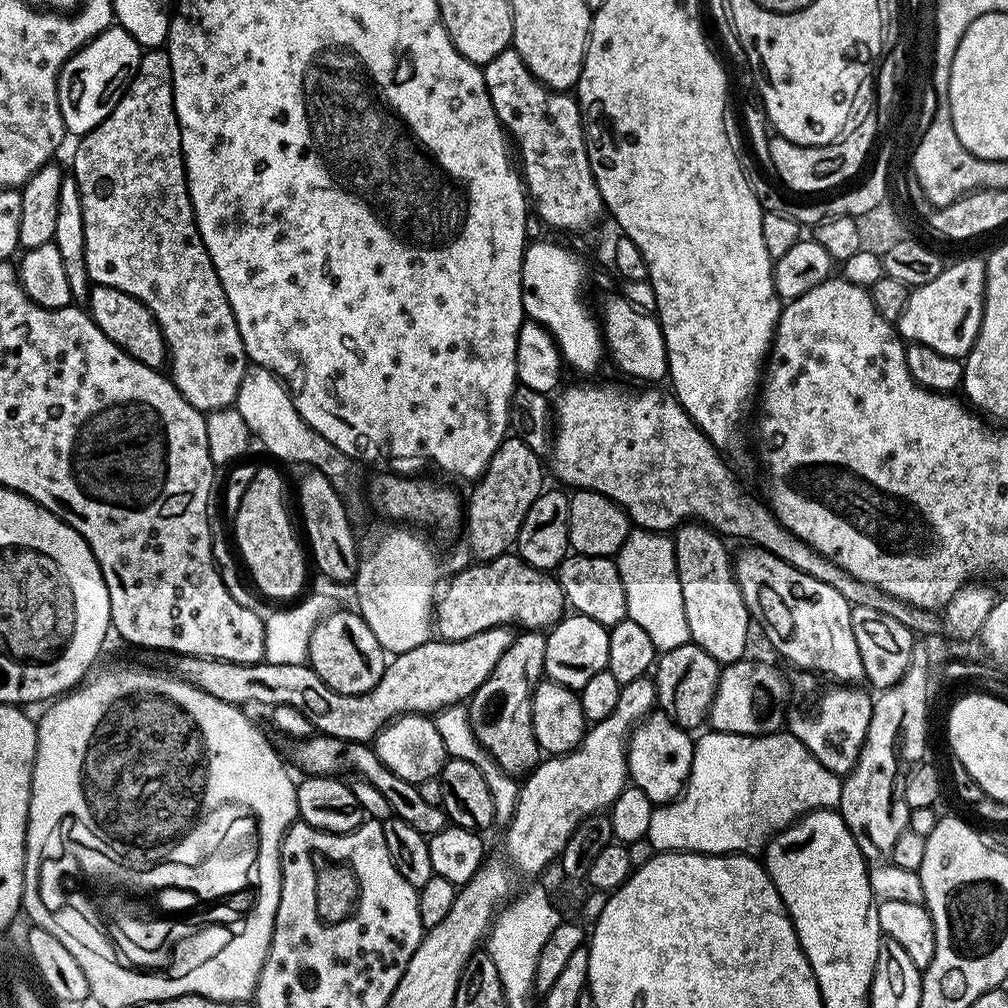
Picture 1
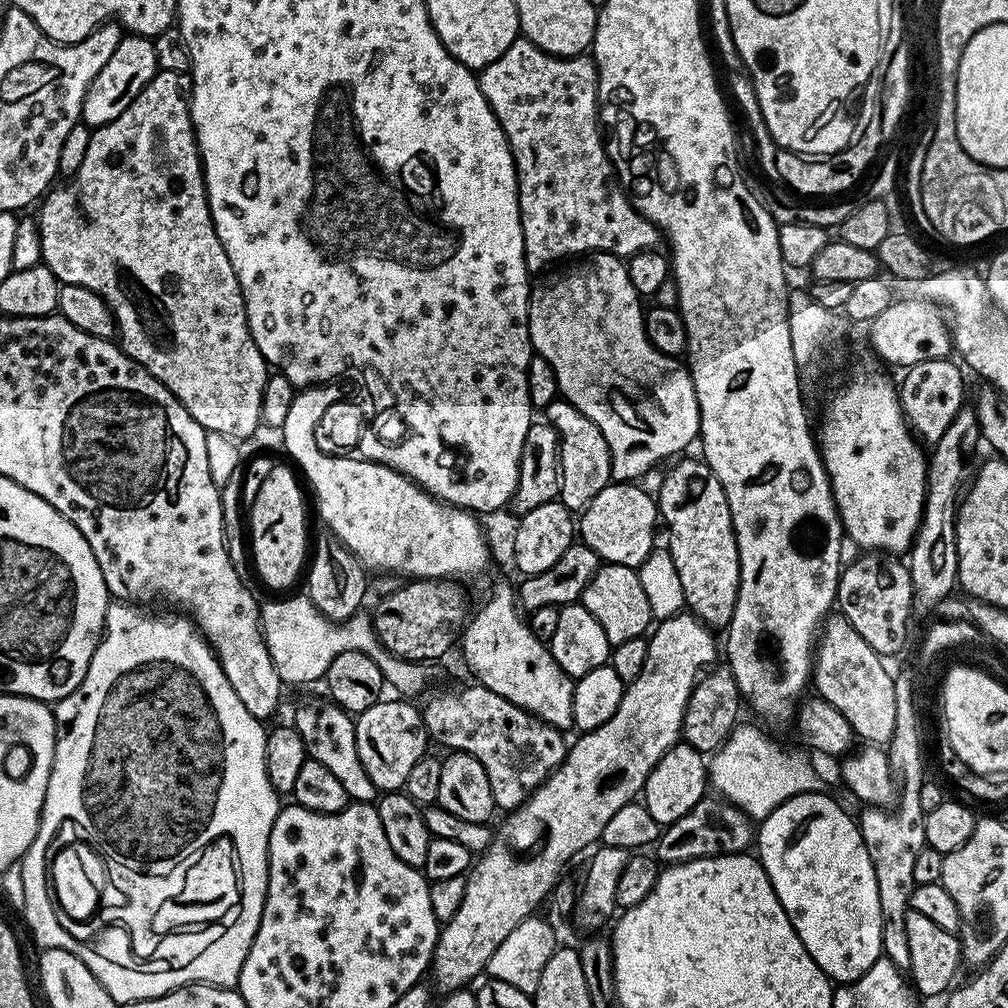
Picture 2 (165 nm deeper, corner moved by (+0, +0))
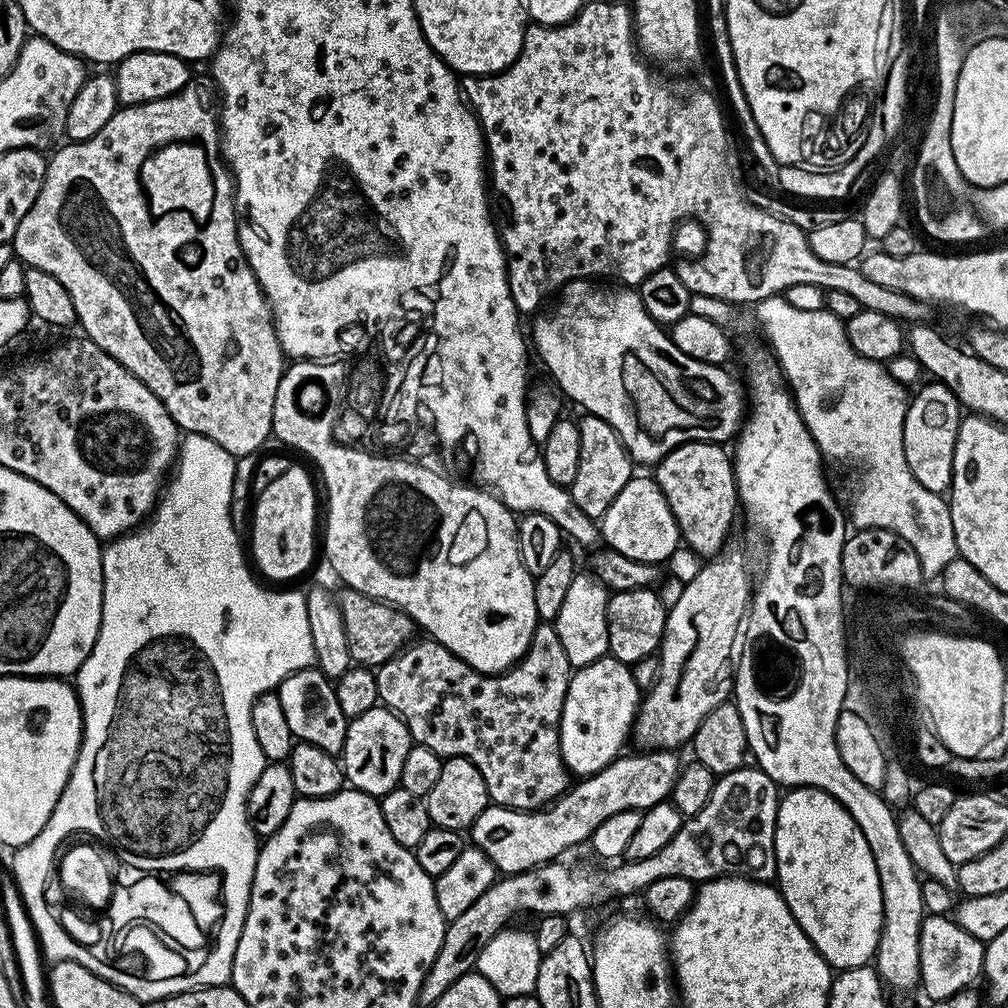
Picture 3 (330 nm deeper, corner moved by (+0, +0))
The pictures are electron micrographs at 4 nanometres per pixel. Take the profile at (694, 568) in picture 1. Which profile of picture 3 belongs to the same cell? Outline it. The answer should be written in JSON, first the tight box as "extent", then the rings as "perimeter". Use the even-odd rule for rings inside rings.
{"extent":[654,440,738,558],"perimeter":[[[695,440],[666,454],[654,468],[654,478],[678,522],[683,543],[704,556],[700,558],[715,557],[727,545],[736,508],[738,512],[734,460],[724,450],[707,440]]]}

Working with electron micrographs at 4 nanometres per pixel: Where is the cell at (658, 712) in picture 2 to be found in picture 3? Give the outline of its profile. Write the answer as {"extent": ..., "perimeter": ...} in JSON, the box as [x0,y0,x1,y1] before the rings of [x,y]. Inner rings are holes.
{"extent":[631,550,754,750],"perimeter":[[[724,550],[709,559],[689,579],[682,590],[682,598],[668,609],[664,637],[658,649],[660,669],[654,686],[643,693],[636,720],[632,723],[631,739],[640,750],[666,748],[680,750],[687,745],[698,730],[702,718],[714,710],[714,706],[725,703],[730,696],[730,665],[734,660],[734,649],[738,644],[738,633],[750,607],[754,591],[753,577],[748,577],[748,564],[740,552]]]}

